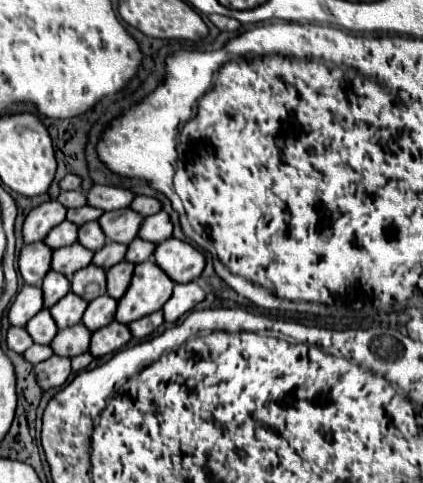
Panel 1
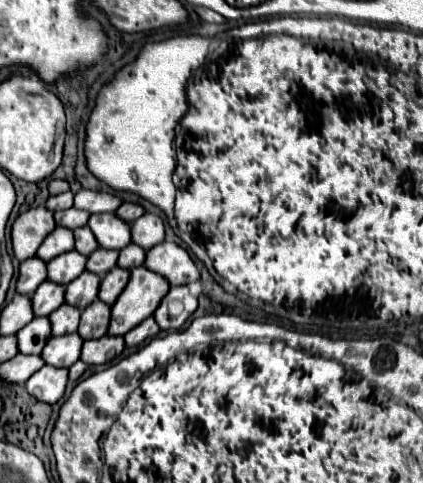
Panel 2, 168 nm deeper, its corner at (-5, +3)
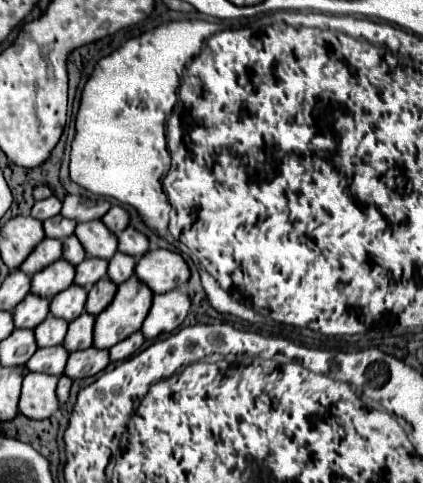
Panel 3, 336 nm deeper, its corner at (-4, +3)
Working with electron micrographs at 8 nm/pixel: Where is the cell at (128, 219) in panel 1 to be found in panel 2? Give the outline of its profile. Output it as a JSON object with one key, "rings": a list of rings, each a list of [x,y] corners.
{"rings":[[[93,214],[89,218],[89,228],[101,248],[121,250],[131,244],[131,224],[117,214]]]}

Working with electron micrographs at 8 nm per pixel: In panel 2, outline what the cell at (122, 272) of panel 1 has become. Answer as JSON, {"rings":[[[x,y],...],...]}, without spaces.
{"rings":[[[115,266],[101,282],[101,292],[99,292],[99,300],[107,302],[107,304],[115,304],[115,300],[119,298],[119,294],[125,290],[129,282],[129,270]]]}

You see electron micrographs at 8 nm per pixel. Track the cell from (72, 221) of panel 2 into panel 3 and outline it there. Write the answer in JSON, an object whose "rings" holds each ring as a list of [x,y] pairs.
{"rings":[[[56,216],[56,218],[50,218],[44,222],[46,238],[64,240],[74,234],[74,228],[76,228],[76,222],[68,222],[68,218],[62,218],[62,216]]]}

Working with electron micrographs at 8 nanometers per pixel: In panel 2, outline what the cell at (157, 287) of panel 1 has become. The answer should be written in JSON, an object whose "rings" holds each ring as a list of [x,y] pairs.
{"rings":[[[145,266],[133,268],[125,292],[121,292],[111,308],[113,312],[109,334],[125,336],[131,328],[149,318],[157,310],[169,288],[169,282],[161,274],[151,272]]]}

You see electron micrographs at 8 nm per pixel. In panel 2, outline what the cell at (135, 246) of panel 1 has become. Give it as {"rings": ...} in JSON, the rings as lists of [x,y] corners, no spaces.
{"rings":[[[137,244],[125,246],[121,250],[121,254],[119,254],[119,260],[117,260],[117,266],[127,268],[127,270],[143,266],[143,264],[145,264],[145,250],[141,246],[137,246]]]}

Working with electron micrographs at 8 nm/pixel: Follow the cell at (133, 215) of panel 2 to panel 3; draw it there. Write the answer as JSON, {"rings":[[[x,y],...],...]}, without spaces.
{"rings":[[[112,206],[112,208],[104,214],[102,222],[106,224],[106,228],[108,228],[110,232],[114,232],[114,234],[118,236],[118,234],[128,226],[128,214],[126,214],[126,210],[120,208],[120,206]]]}

